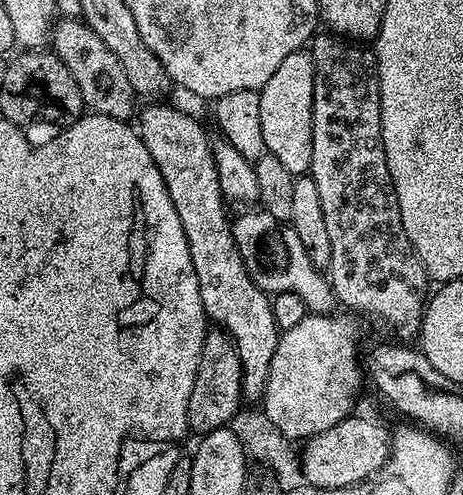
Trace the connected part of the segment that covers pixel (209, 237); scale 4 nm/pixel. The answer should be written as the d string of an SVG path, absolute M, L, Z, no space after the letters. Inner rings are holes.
M157 104L146 105L149 107L142 112L139 133L167 184L168 205L172 213L179 216L179 224L183 224L206 319L233 340L241 361L242 395L246 399L260 399L265 393L271 358L275 356L279 337L270 295L253 283L237 251L231 214L225 211L227 203L215 172L210 135L205 135L204 128L191 115L173 106L153 105Z

